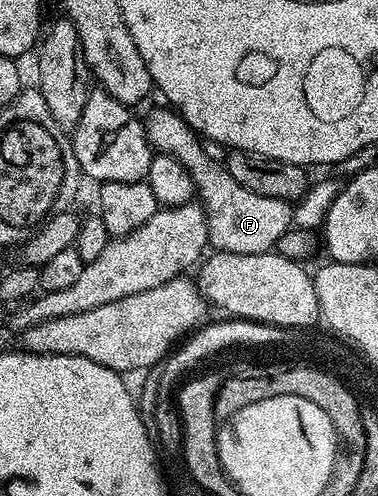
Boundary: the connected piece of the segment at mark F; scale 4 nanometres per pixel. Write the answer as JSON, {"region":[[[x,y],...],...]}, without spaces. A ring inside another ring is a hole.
{"region":[[[170,107],[155,108],[145,116],[147,140],[156,153],[172,156],[185,166],[197,189],[198,203],[207,215],[207,239],[212,249],[229,254],[261,254],[272,251],[279,240],[293,227],[293,208],[281,198],[265,198],[245,190],[227,172],[222,163],[213,161],[202,149],[202,139]]]}

